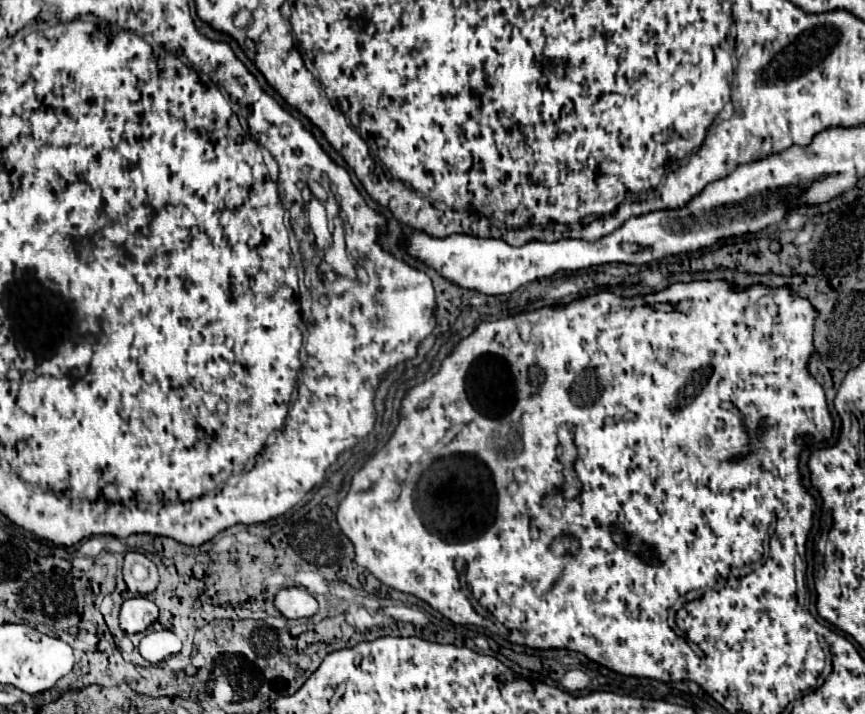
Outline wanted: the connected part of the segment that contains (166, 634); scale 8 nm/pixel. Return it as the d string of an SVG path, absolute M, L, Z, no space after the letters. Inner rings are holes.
M153 631L145 635L139 643L139 653L149 661L149 663L161 663L167 657L175 655L181 651L181 639L173 635L171 631Z

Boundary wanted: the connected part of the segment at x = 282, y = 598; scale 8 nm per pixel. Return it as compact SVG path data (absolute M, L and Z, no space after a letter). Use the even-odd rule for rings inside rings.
M283 587L275 597L275 607L287 619L313 617L317 613L317 601L301 587Z

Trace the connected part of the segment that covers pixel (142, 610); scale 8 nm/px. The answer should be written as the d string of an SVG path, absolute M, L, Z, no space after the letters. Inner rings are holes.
M133 597L121 605L121 629L125 633L141 633L151 627L159 617L159 609L147 597Z

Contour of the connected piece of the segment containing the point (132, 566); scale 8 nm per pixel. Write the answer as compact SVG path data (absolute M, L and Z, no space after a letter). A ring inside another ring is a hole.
M137 551L127 553L123 561L123 579L131 593L149 595L155 591L159 583L157 565L143 553L137 553Z

